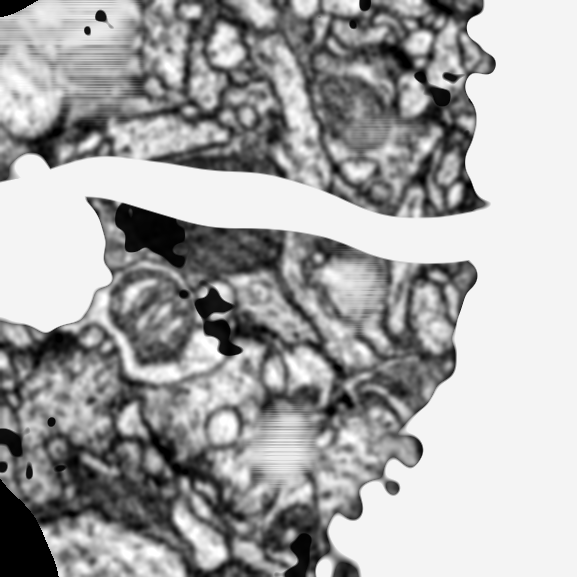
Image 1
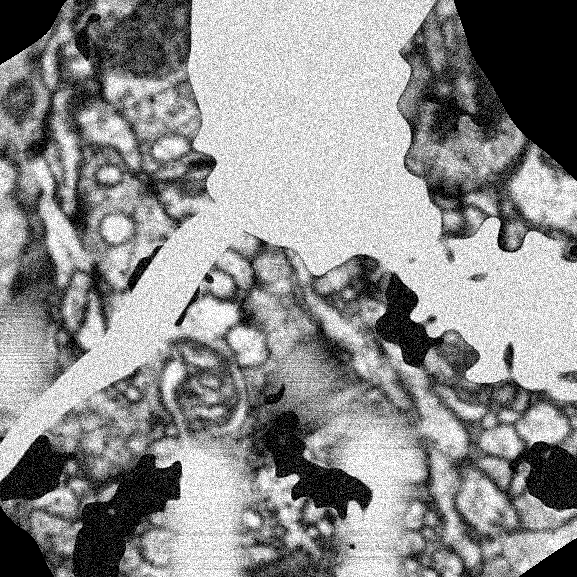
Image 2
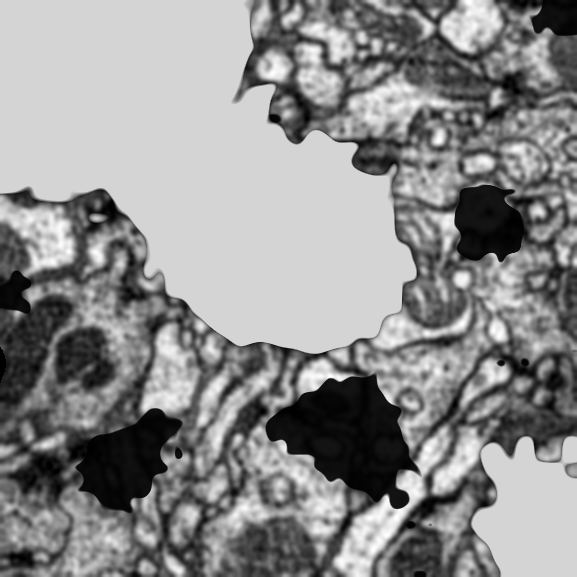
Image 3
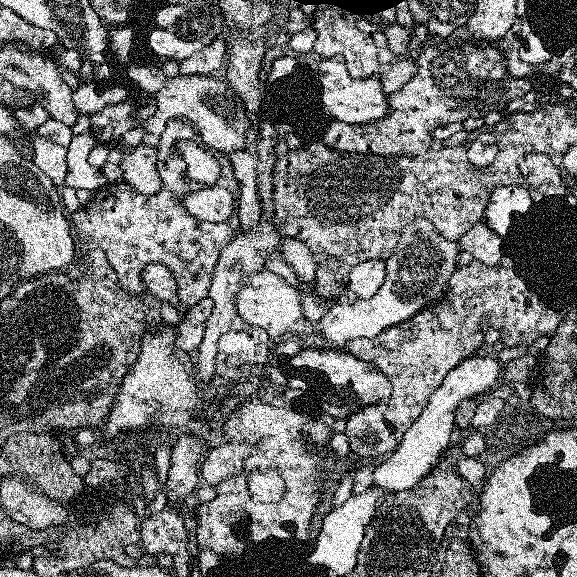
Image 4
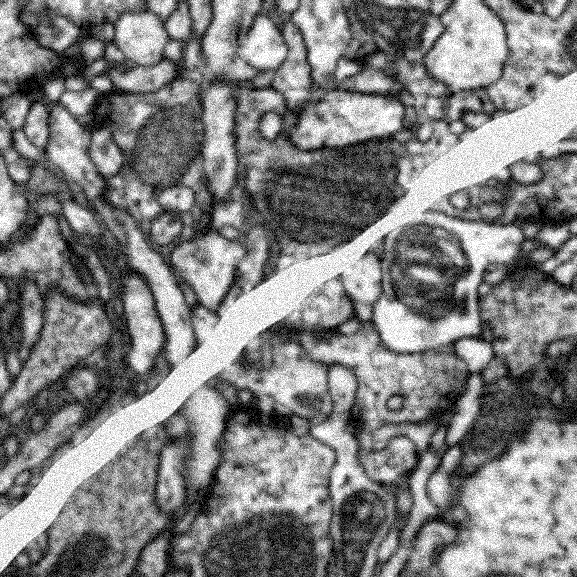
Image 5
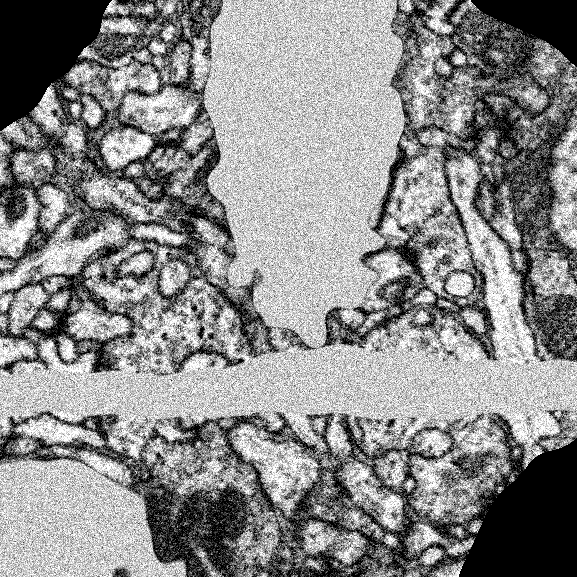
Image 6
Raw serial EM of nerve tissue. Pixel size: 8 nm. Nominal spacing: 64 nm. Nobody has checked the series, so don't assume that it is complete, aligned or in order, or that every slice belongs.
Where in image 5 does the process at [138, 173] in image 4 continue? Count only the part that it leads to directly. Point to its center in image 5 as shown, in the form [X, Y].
[107, 157]

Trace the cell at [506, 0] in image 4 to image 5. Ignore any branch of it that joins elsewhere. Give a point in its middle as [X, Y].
[469, 58]

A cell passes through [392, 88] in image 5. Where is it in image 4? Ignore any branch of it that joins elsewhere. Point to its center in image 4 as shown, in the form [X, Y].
[397, 75]

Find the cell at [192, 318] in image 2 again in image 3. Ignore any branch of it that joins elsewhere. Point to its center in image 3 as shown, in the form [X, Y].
[432, 295]

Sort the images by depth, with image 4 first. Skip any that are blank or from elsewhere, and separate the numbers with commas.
4, 6, 3, 2, 1, 5

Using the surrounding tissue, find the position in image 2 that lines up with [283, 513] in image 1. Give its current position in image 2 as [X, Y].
[96, 133]

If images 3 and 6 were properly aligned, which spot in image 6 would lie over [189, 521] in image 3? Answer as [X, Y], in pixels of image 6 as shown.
[401, 521]

